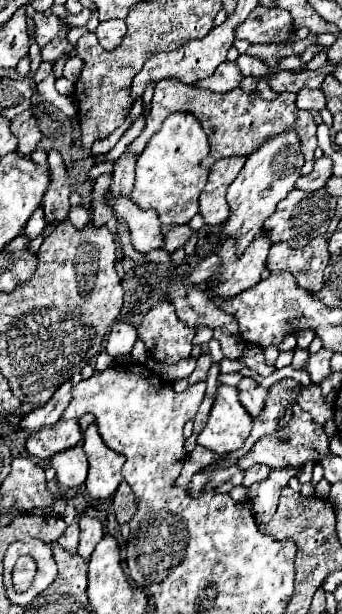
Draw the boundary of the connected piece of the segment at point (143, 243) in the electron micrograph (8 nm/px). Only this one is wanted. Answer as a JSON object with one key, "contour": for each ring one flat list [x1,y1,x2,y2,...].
{"contour":[[111,198,111,206,115,216,127,222,135,250,147,254,163,246,165,236,161,234,161,222,155,210,141,210,129,198]]}

